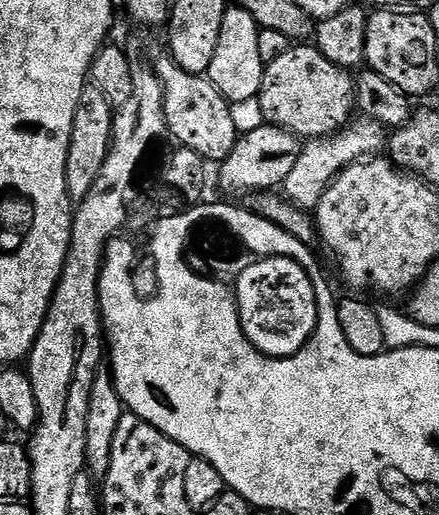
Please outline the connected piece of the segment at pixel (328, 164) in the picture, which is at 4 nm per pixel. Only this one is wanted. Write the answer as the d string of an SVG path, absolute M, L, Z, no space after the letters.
M360 118L349 123L348 127L342 131L335 132L332 136L325 136L323 140L307 141L300 149L298 162L294 162L294 170L290 170L290 174L286 174L282 185L283 195L302 209L316 209L322 194L332 185L332 179L346 166L379 153L376 151L379 148L381 151L385 140L385 129L381 128L373 120Z

